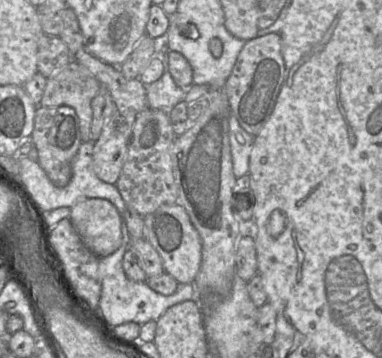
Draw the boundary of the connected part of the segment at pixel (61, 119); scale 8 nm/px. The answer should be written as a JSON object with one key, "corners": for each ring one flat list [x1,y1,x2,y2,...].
{"corners":[[37,106,34,128,31,134,38,152,37,162,56,187,65,187,71,180,71,162,82,144,80,121,72,107]]}

